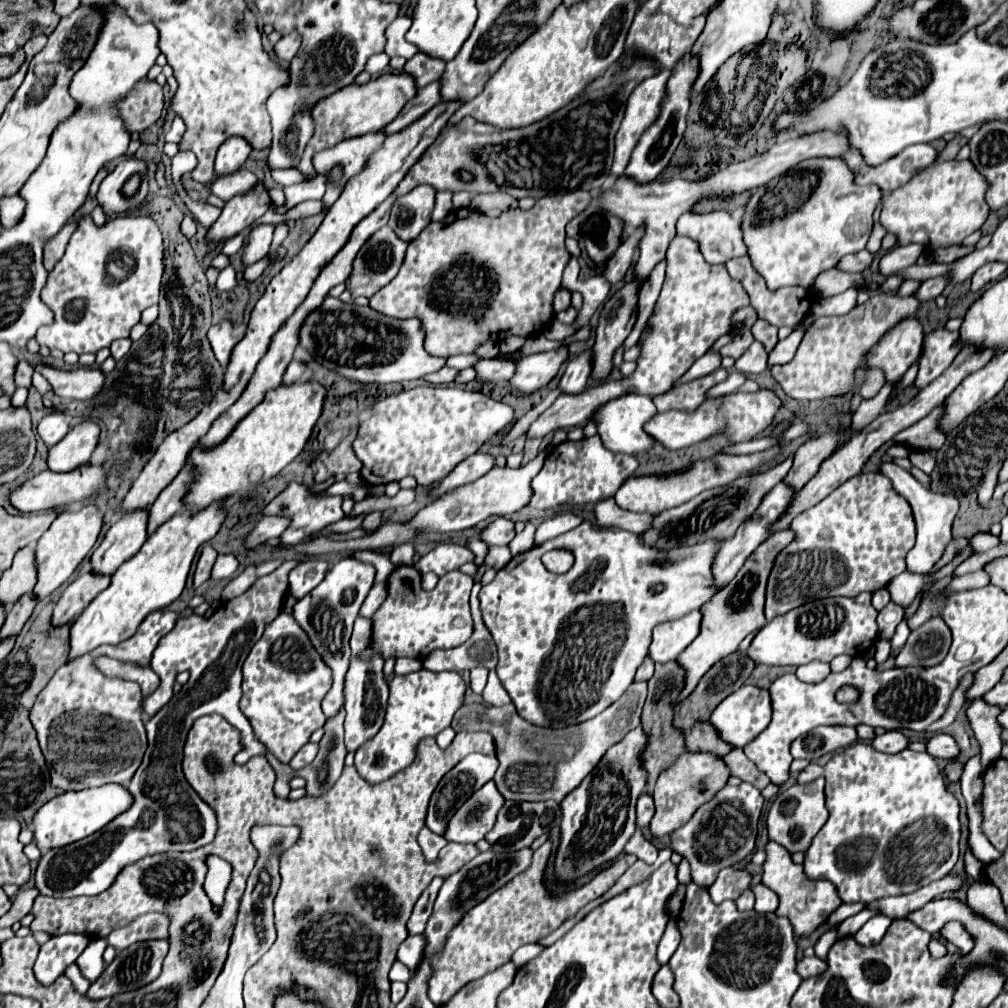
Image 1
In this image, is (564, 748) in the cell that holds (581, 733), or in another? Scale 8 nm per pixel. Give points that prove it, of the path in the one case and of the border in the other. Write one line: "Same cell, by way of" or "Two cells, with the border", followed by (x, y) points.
Same cell, by way of (571, 741)

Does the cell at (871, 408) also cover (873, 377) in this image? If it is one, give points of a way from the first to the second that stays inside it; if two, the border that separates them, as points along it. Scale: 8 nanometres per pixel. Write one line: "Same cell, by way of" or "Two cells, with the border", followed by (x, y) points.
Two cells, with the border (863, 399), (870, 399), (871, 397), (874, 397), (885, 385), (885, 382)

